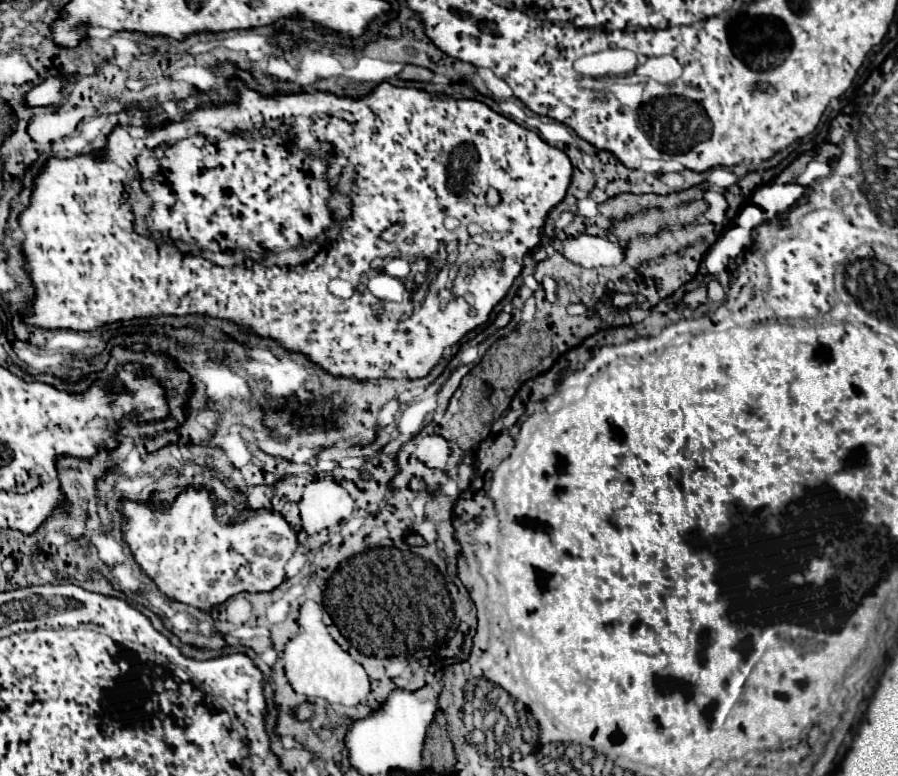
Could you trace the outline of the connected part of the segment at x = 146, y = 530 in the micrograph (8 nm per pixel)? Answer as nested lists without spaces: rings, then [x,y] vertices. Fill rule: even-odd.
[[[189,487],[185,493],[181,493],[165,511],[153,511],[153,509],[149,509],[149,505],[145,505],[145,503],[125,501],[125,503],[123,503],[123,513],[125,513],[125,519],[127,519],[125,529],[123,529],[123,535],[125,535],[123,539],[129,543],[131,553],[133,553],[135,561],[141,565],[141,569],[145,571],[145,575],[151,577],[151,579],[157,583],[159,591],[165,593],[167,597],[171,597],[171,599],[175,599],[175,601],[181,601],[181,603],[185,603],[185,605],[199,607],[199,609],[203,609],[203,611],[207,611],[207,609],[211,609],[211,607],[215,607],[215,605],[227,601],[229,597],[233,597],[233,595],[237,595],[237,593],[241,593],[241,591],[271,591],[271,589],[275,589],[275,587],[285,579],[285,563],[291,559],[291,555],[293,555],[295,549],[297,549],[297,535],[295,535],[295,531],[287,525],[287,521],[285,521],[281,515],[271,513],[271,511],[265,511],[265,509],[261,509],[261,511],[249,511],[249,509],[247,509],[247,511],[243,513],[243,521],[239,521],[239,523],[235,523],[235,525],[219,525],[217,519],[215,519],[215,513],[213,513],[213,503],[209,501],[209,493],[207,493],[207,491],[197,491],[195,487]]]

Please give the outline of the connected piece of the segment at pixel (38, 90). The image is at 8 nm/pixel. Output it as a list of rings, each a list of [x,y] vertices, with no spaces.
[[[51,77],[43,81],[41,85],[33,87],[27,93],[27,105],[31,107],[45,107],[45,105],[55,105],[61,101],[61,89],[63,89],[63,79],[61,77]]]

